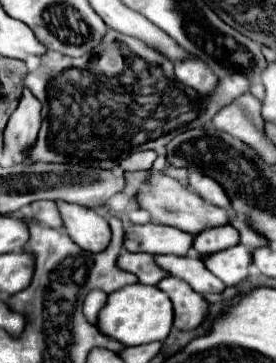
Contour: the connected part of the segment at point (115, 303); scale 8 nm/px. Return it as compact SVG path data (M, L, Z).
M141 283L127 285L107 297L105 307L97 315L97 329L105 337L119 341L125 347L137 347L153 341L163 341L173 327L171 301L157 287L143 287Z

